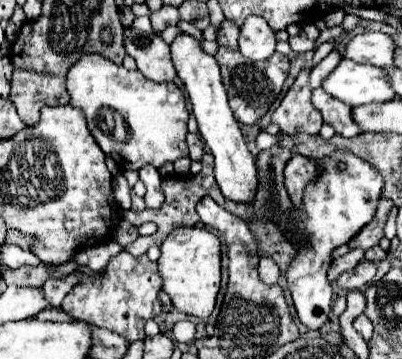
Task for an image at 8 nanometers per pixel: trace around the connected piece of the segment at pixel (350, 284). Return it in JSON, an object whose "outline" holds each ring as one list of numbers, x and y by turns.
{"outline":[[363,261,363,263,359,263,353,271,343,273,343,275,337,279,337,285,339,285,341,289,345,289,345,291,361,289,361,287,367,285,373,277,375,277,375,263]]}

